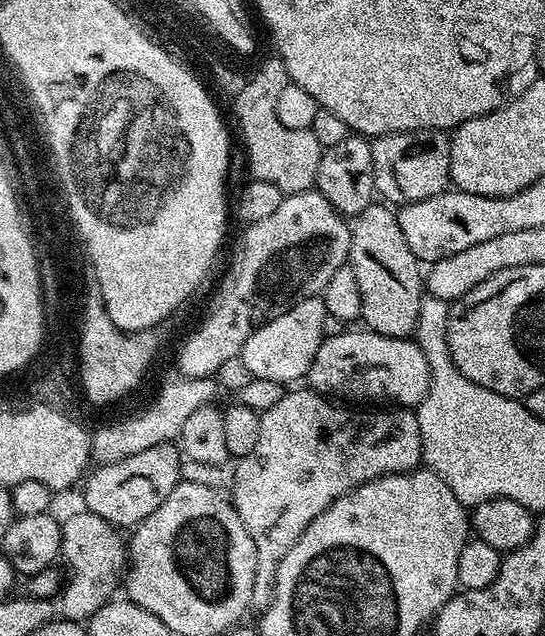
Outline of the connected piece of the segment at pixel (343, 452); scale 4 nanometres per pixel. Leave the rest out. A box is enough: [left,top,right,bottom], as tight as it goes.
[228,386,422,610]

